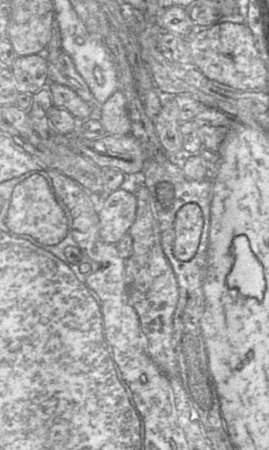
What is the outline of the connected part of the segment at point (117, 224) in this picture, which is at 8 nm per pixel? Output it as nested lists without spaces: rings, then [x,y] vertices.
[[[120,188],[106,194],[98,208],[101,240],[117,244],[134,223],[136,209],[137,201],[133,191]]]

